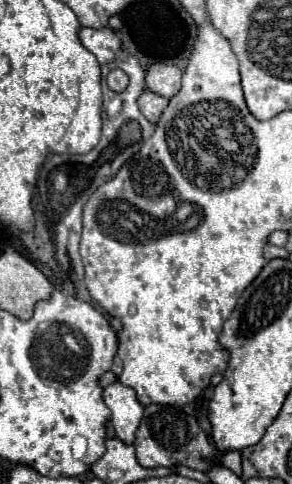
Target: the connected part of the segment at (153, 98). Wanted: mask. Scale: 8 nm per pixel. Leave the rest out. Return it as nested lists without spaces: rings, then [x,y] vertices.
[[[146,89],[146,91],[140,95],[140,99],[138,99],[138,107],[140,107],[142,115],[144,115],[150,123],[156,123],[156,121],[160,119],[162,111],[166,109],[166,105],[168,105],[168,99],[160,97],[158,93],[154,93],[154,91],[150,91],[150,89]]]

